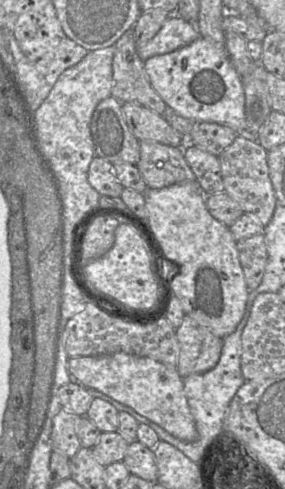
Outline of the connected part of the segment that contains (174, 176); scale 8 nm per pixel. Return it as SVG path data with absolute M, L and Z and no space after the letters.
M149 140L140 141L137 167L148 188L158 189L196 179L183 150L184 147L173 147Z

